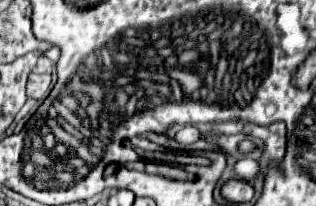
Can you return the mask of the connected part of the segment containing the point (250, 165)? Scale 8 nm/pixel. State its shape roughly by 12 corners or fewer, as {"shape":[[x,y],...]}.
{"shape":[[244,157],[235,170],[240,177],[250,180],[258,174],[255,160]]}

